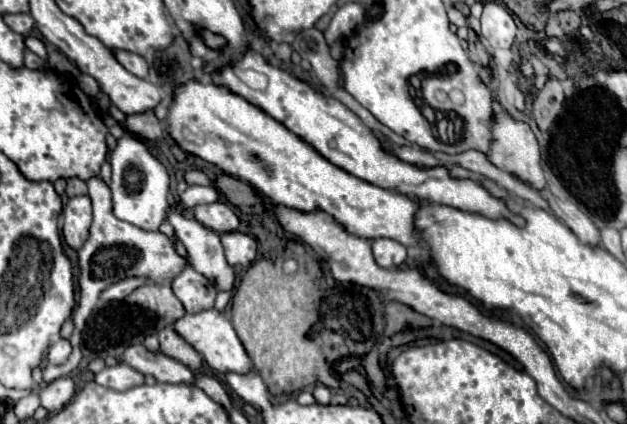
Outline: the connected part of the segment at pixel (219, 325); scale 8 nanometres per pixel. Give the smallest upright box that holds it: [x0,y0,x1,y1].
[175,309,255,375]

